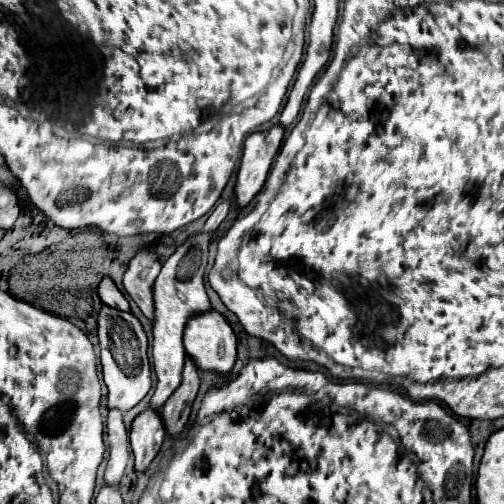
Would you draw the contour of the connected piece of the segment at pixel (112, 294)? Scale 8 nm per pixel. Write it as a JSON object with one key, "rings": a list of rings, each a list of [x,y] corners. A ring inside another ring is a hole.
{"rings":[[[104,278],[98,286],[98,294],[100,294],[100,300],[110,306],[110,308],[116,308],[116,310],[124,310],[124,312],[130,312],[130,306],[128,306],[128,300],[124,298],[124,294],[116,288],[116,284],[110,280],[110,278]]]}

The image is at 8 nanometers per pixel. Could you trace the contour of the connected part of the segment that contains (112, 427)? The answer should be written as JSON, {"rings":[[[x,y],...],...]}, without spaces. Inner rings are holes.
{"rings":[[[110,410],[108,412],[108,462],[104,482],[108,486],[118,486],[120,478],[124,476],[124,468],[128,462],[128,432],[122,422],[122,412]]]}

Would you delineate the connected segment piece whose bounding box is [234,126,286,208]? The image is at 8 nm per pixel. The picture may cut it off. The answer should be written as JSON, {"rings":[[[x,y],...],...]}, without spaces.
{"rings":[[[274,126],[266,132],[256,132],[246,140],[234,186],[234,202],[238,208],[246,208],[252,202],[252,198],[262,190],[270,164],[282,144],[284,134],[284,128]]]}

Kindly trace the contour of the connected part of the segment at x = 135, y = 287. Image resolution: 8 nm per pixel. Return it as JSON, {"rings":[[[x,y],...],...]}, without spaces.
{"rings":[[[144,248],[132,258],[124,274],[124,290],[130,294],[130,298],[138,304],[138,308],[150,322],[154,322],[152,284],[158,272],[160,272],[160,262],[156,260],[156,254]]]}

